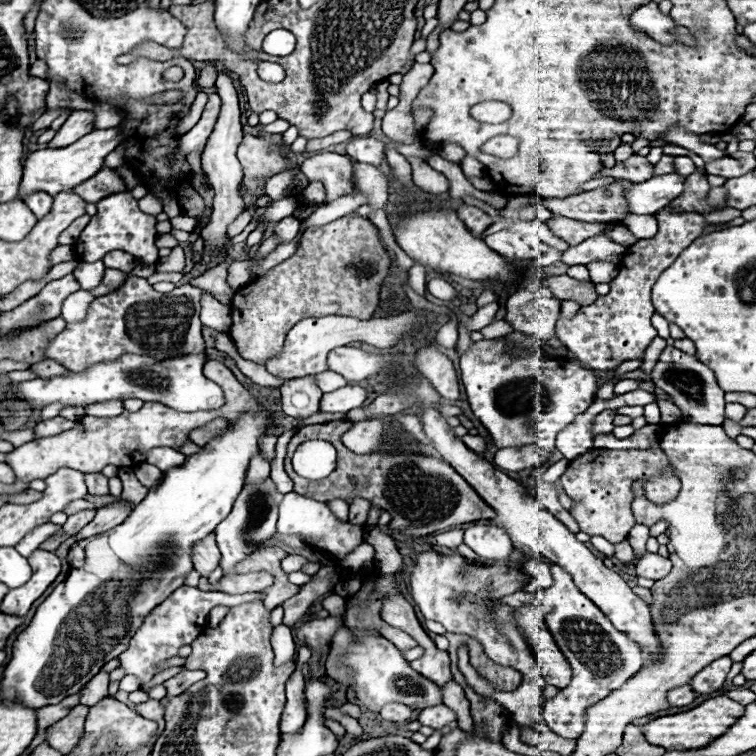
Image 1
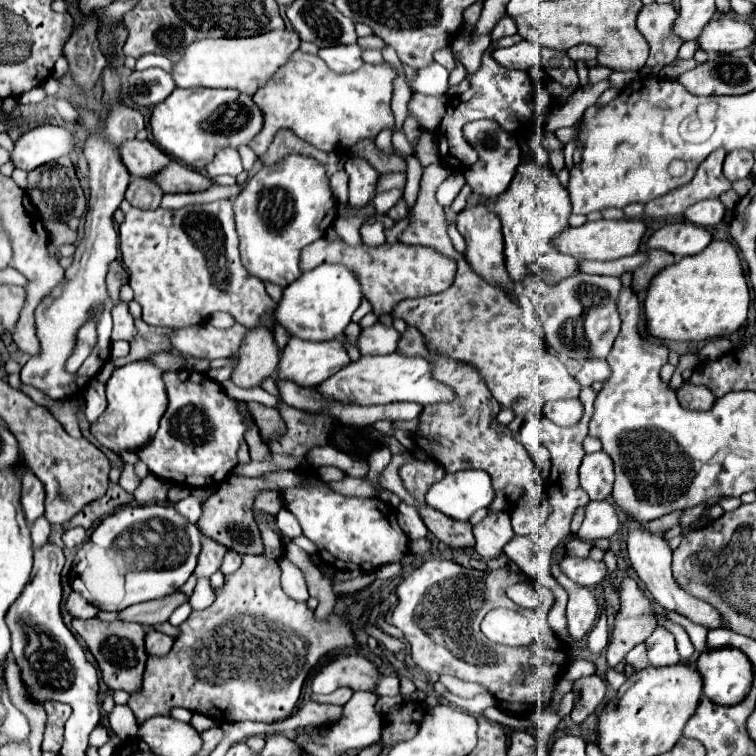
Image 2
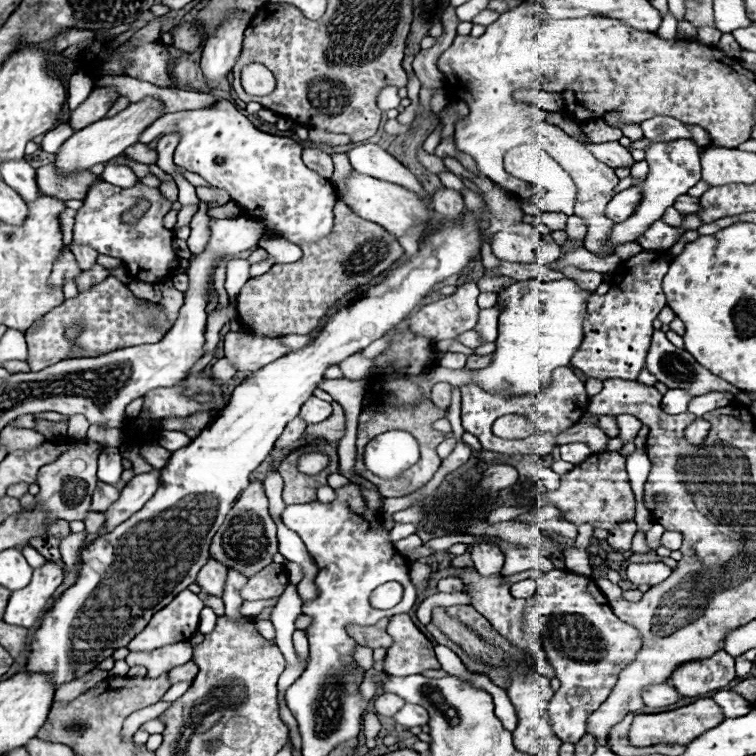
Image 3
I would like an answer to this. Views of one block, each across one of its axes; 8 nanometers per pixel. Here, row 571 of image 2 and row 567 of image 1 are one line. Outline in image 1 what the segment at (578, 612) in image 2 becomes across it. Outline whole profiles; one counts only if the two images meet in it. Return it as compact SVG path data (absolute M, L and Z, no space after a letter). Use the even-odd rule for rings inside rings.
M554 564L552 578L554 584L538 592L538 598L542 610L546 612L548 628L572 668L572 682L552 700L546 700L544 720L558 736L578 738L584 730L586 708L608 696L608 692L620 688L628 676L634 676L644 666L644 658L640 646L612 626L604 612L600 612L600 608L596 608L596 604L592 604L592 600L578 590L568 572Z

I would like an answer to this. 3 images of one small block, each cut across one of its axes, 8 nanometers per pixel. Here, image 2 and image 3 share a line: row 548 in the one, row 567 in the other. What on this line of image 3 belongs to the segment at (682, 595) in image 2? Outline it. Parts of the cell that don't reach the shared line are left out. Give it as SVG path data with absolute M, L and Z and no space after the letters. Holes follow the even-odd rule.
M636 562L628 566L628 580L634 584L660 584L672 574L672 568L664 562Z

